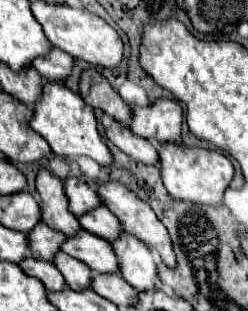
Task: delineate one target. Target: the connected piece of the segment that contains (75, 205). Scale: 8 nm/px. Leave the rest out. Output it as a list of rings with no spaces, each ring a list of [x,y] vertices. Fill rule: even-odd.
[[[72,176],[64,180],[64,194],[68,198],[68,210],[74,216],[86,214],[94,206],[100,206],[102,204],[100,198],[96,196],[96,190],[90,184],[86,184],[82,180],[76,180]]]

